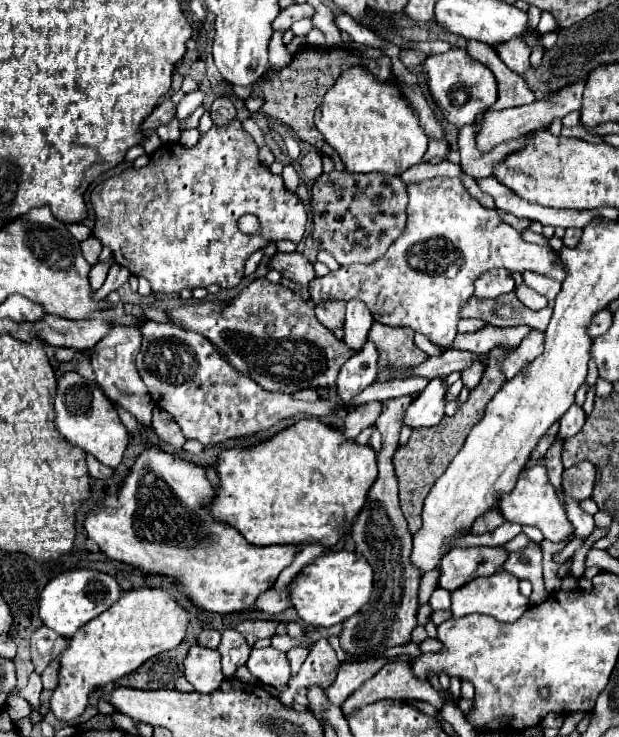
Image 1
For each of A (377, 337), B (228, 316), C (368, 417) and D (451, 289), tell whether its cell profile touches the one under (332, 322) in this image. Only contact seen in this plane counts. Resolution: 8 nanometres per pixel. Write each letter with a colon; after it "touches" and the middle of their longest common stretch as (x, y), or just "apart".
A: apart
B: touches (319, 320)
C: apart
D: touches (330, 301)

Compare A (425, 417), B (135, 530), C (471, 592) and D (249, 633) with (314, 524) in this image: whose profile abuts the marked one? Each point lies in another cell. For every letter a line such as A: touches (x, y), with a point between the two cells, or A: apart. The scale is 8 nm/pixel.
A: apart
B: touches (239, 531)
C: apart
D: apart

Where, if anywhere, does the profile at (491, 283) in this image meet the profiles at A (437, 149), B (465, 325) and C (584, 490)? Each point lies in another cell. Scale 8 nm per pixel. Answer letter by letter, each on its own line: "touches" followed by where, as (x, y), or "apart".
A: apart
B: apart
C: apart

